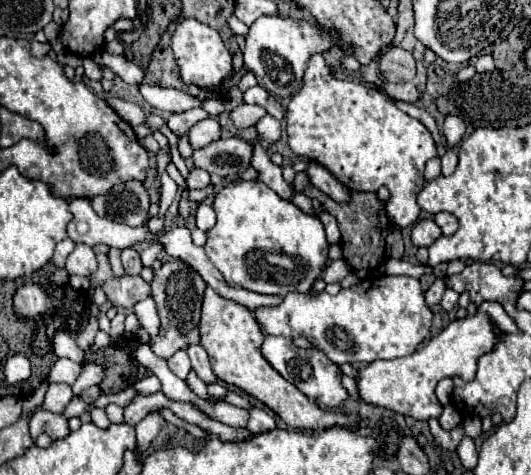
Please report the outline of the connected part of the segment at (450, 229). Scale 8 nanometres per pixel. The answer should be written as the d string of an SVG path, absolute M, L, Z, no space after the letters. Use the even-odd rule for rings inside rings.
M439 212L439 214L435 214L435 216L433 216L433 220L437 222L437 226L441 228L441 232L443 232L445 236L455 234L455 232L457 232L457 228L459 228L457 218L455 218L453 214L449 214L449 212Z

